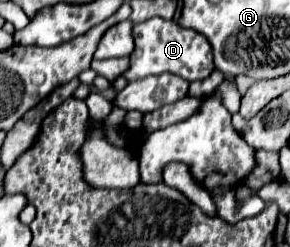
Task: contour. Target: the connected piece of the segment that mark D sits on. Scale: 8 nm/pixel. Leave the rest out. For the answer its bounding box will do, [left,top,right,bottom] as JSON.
[122,18,214,82]

